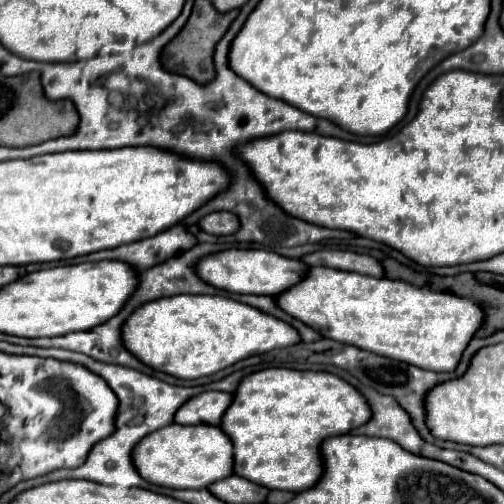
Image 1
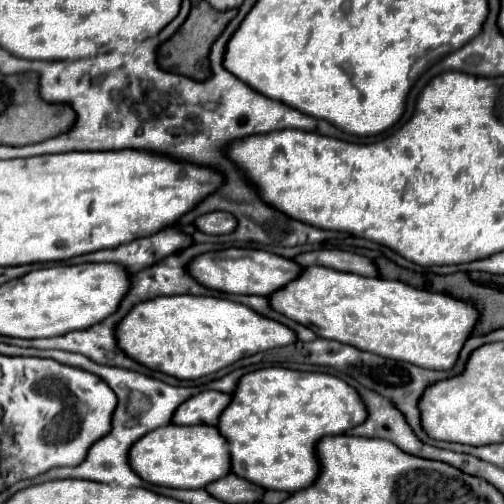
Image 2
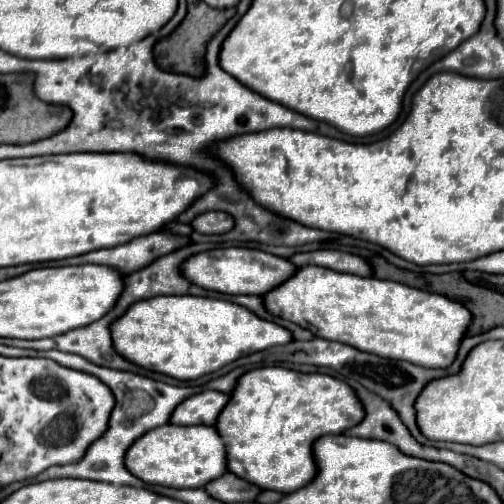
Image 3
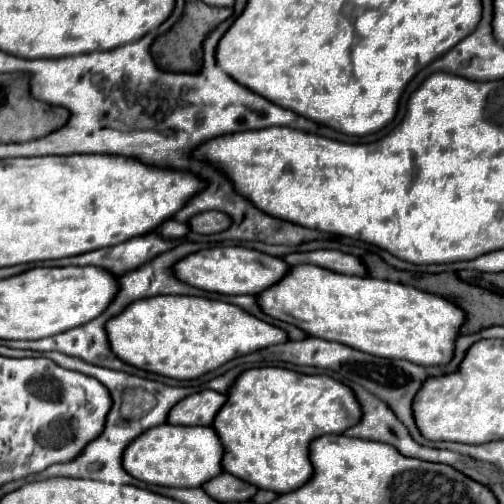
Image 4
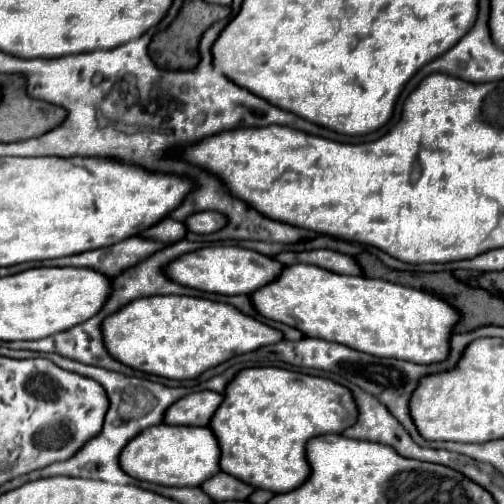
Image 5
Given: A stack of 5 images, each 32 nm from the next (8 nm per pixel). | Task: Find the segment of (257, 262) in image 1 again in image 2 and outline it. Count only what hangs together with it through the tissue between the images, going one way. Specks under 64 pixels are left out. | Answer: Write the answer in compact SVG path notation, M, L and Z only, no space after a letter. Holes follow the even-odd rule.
M226 248L216 252L206 252L204 256L192 258L192 274L206 288L226 292L226 294L258 294L268 296L278 288L292 282L302 268L288 258L276 256L272 252L254 250L254 248Z

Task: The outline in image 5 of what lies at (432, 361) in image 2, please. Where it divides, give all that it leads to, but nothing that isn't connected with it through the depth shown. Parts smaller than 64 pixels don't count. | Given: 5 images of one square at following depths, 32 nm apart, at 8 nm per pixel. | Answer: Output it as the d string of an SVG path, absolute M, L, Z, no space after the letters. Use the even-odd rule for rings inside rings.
M308 264L284 266L284 276L280 276L276 284L268 284L268 288L260 288L256 296L250 296L250 302L264 318L288 324L300 330L304 336L332 340L338 344L348 344L350 348L368 352L372 356L396 356L398 360L408 360L416 364L432 364L444 360L450 348L452 326L458 322L458 312L450 304L428 292L386 280L342 276Z

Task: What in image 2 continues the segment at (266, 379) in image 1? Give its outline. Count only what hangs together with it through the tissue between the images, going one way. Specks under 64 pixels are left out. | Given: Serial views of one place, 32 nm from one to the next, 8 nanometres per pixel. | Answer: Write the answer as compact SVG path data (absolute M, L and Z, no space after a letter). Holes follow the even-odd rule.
M274 366L240 378L232 402L220 414L218 430L230 444L230 468L236 476L266 490L296 492L310 486L320 472L316 442L330 434L344 434L364 420L364 402L344 380Z

